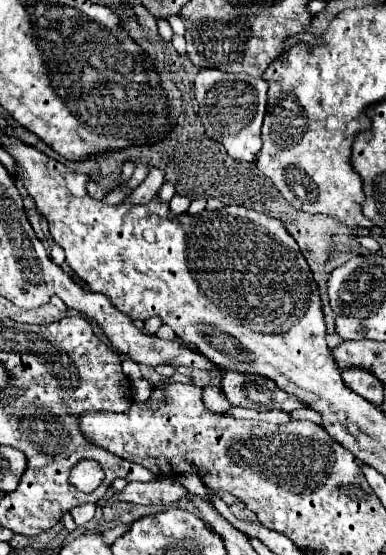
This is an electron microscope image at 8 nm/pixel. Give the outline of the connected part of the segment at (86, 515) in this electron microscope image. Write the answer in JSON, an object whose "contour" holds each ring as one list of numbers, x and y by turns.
{"contour":[[80,504,80,506,72,508,70,514,76,524,86,524,88,520,94,518,94,510,96,510,96,504]]}

